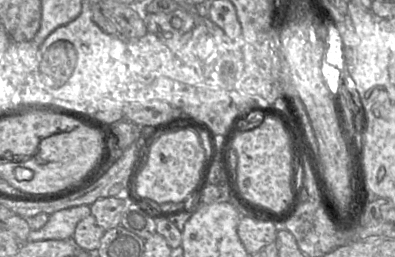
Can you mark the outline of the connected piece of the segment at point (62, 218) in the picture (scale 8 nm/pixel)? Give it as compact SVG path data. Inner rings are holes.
M81 205L49 215L48 222L39 230L31 230L28 241L71 240L79 221L91 214L90 206Z

